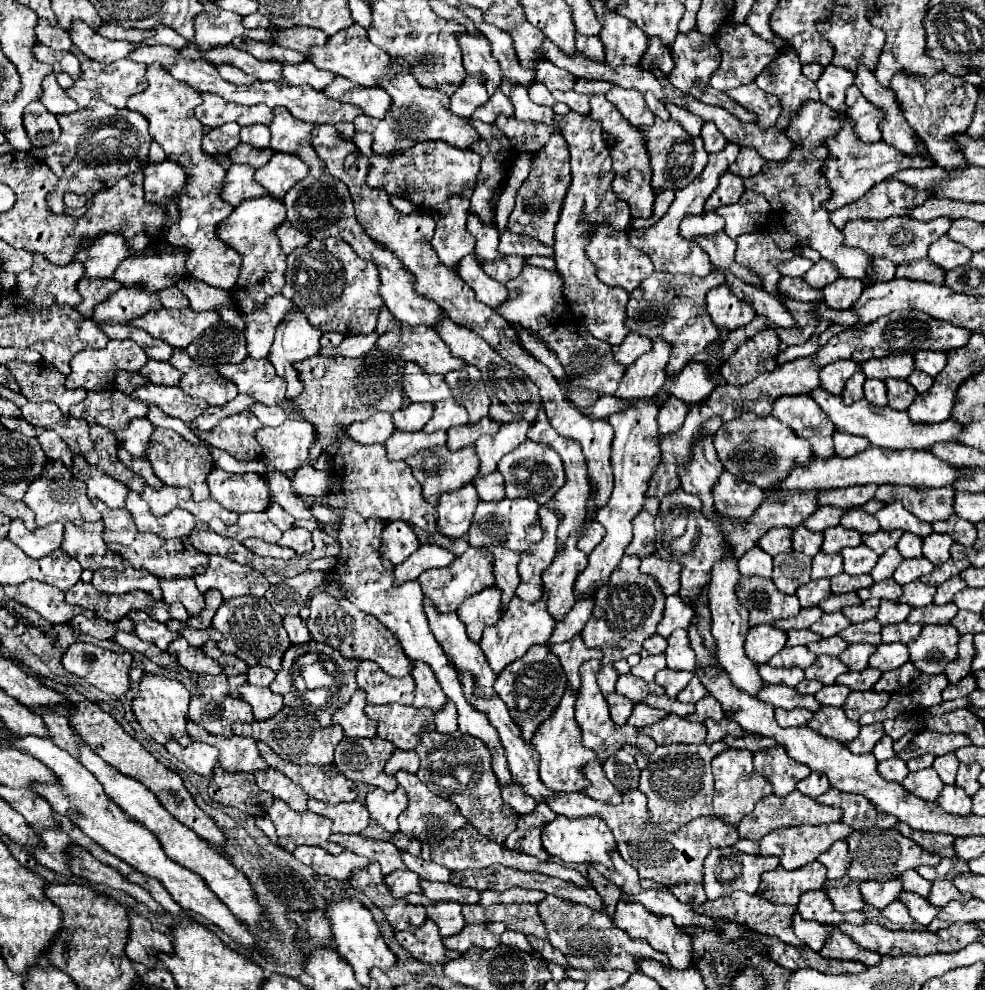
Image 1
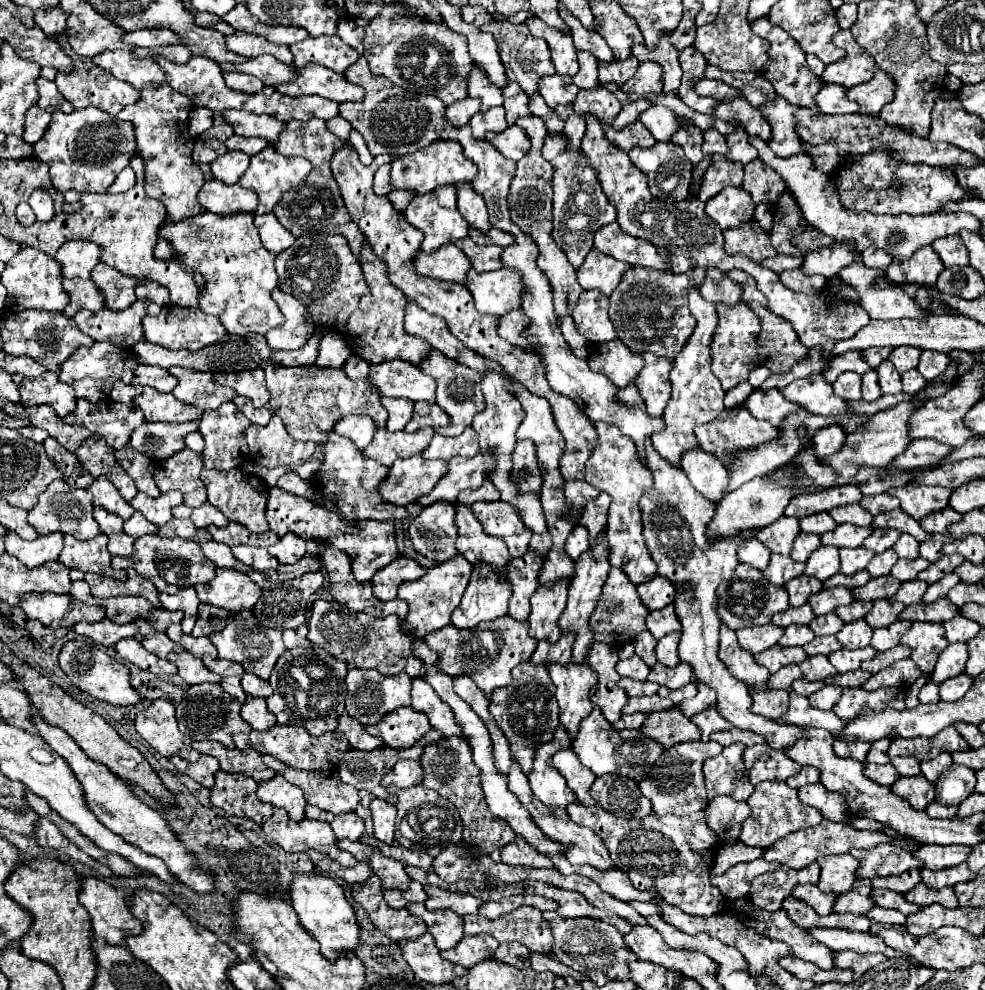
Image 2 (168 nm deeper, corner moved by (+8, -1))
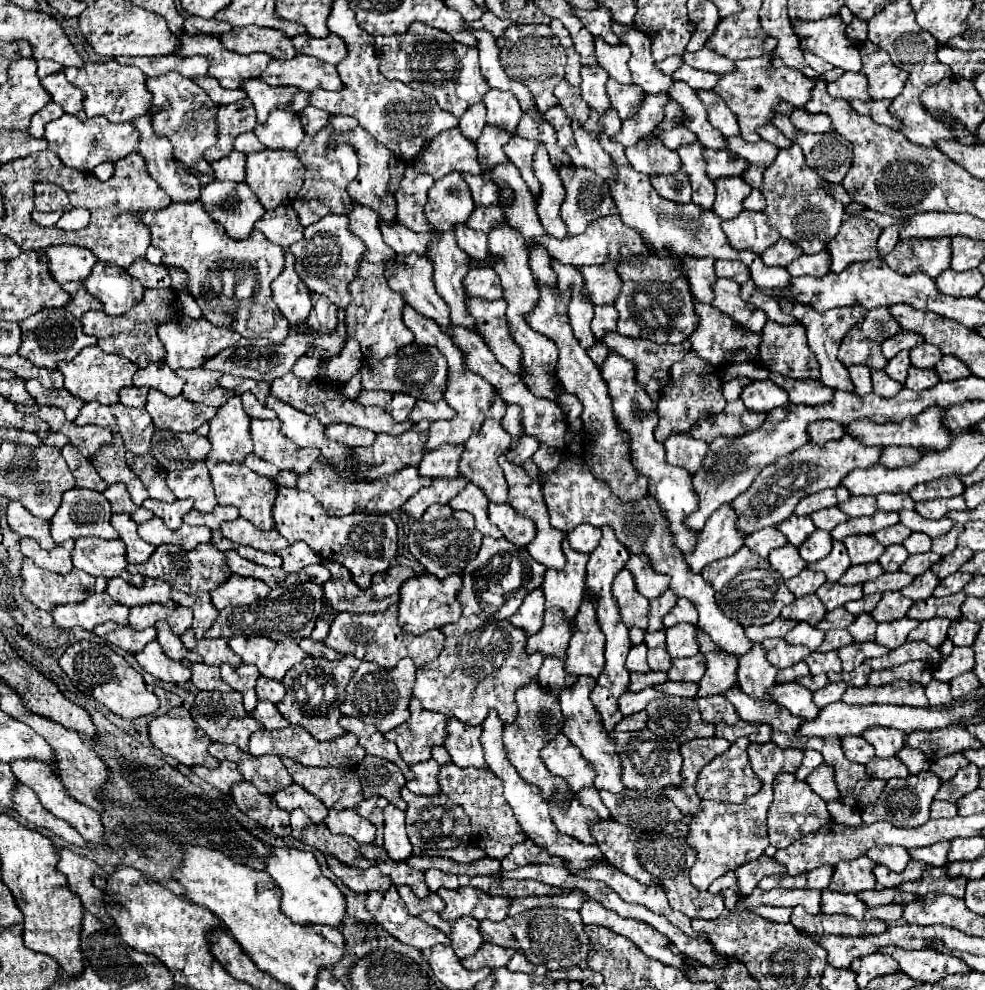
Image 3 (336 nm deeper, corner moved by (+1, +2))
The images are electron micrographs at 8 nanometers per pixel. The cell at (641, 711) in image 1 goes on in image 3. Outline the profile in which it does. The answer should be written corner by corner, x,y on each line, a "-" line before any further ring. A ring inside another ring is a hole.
641,711
635,715
623,717
621,723
615,727
615,731
641,731
641,729
645,729
645,723
647,723
647,713

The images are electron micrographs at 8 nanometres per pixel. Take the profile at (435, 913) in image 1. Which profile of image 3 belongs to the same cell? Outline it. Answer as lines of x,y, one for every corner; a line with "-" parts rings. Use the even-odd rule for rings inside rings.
463,917
457,919
455,923
451,923
451,947
455,949
457,957
469,957
473,955
485,941
479,933
479,921
471,919
471,917

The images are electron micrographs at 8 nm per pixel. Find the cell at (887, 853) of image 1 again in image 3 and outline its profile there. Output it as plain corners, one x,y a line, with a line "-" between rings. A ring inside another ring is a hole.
879,845
879,847
871,847
867,851
867,857
873,859
875,863
881,863
885,867
889,867
891,871
903,871
905,865
909,863
909,853
903,847
895,847
895,845

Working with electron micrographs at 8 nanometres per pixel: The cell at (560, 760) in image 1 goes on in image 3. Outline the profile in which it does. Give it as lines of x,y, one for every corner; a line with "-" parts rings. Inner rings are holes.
577,797
571,799
571,805
565,813
559,807
561,805
557,805
557,803
549,803
549,811
551,811
553,823
557,825
557,829
565,835
571,835
573,839
577,839
585,845
593,845
595,839
591,837
591,823
601,821
597,817
597,813
591,807
583,807
577,801

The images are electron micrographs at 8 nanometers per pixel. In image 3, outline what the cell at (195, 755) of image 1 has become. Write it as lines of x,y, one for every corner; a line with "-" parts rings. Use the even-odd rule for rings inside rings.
223,761
219,769
207,769
207,767
193,767
193,773
199,775
203,781
217,787
221,793
231,793
231,785
243,781
243,775
239,773
237,765
231,761

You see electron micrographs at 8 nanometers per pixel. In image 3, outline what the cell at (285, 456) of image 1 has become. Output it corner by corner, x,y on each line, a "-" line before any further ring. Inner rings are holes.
251,419
251,439
253,439
253,453
279,469
287,469
293,473
307,471
315,461
321,459
319,449
303,449
289,441
279,431
281,421
271,419

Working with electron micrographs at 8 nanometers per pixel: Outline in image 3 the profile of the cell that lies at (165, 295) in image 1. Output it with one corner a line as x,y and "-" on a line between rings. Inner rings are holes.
139,257
139,261
135,261
135,265
127,267
125,271
131,277
137,277
141,281
143,287
171,287
171,277
167,275
167,269
163,265
151,265
147,261
143,261
145,257

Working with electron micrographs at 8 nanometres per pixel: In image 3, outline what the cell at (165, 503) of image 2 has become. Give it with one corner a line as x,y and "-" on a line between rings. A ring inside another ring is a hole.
147,499
143,503
145,509
153,511
159,519
165,521
165,525
169,529
179,529
183,523
183,515
189,513
193,509
193,501
185,499
185,501
173,501
173,503
165,503
165,501
157,501
157,499

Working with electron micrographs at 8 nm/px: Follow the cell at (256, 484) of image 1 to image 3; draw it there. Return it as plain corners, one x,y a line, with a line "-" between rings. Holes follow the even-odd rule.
217,463
211,467
211,483
215,487
215,495
219,505
233,505
239,509
239,515
243,515
247,521
255,523
259,529
269,531
273,529
273,515
271,507
277,499
277,483
253,473
243,463

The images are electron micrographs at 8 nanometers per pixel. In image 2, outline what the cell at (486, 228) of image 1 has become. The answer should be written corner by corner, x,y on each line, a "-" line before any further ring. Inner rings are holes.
458,184
458,210
464,216
464,220
470,224
470,228
478,232
488,232
488,212
484,200
472,190
470,184

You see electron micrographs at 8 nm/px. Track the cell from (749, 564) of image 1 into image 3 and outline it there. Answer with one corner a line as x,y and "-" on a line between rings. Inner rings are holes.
775,527
761,529
761,531
753,533
753,535
749,535
747,541
745,541
745,545
747,545
751,551
759,553
759,555
765,557
765,559
767,559
767,555
769,555
771,549
783,547
785,543
787,543
787,537
783,537
783,533
779,533
779,529
775,529

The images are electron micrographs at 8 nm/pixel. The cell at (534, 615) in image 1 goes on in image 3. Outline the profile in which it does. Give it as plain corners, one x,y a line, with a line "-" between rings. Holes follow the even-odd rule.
477,615
461,617
441,631
447,637
445,649
435,661
417,669
413,697
417,697
425,709
455,717
467,725
481,725
489,711
497,711
503,723
515,721
515,691
521,685
529,685
543,663
543,655
539,653
527,655
525,633
513,627
507,619
483,621

